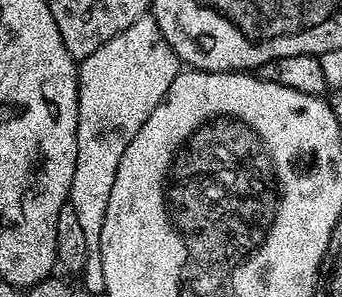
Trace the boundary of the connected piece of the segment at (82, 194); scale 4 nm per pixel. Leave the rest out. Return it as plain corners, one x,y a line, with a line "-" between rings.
145,16
130,24
126,32
106,40
98,52
90,52
79,63
76,79
78,80
78,164
74,164
74,180
68,193
68,202
78,215
82,232
86,236
86,252
93,271
102,268
100,241
102,240
102,223
106,221
106,204
110,204
110,191
114,188
114,176
118,176
118,160
122,152
130,145
130,140
138,133
138,128
146,124
150,112
166,96
170,84
182,72
180,57
166,43
158,24
151,16

